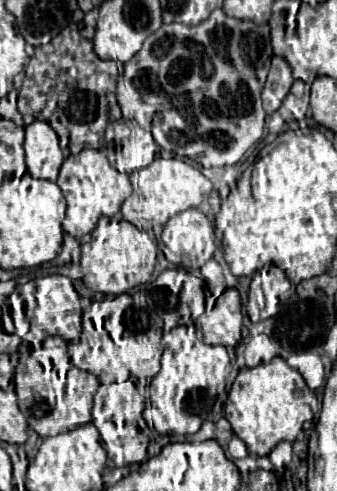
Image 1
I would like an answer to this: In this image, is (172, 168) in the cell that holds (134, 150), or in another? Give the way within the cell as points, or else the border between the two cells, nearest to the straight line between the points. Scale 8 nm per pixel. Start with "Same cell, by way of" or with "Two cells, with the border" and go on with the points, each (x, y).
Two cells, with the border (129, 177), (133, 172), (136, 172), (141, 168), (145, 168), (145, 166), (151, 164), (153, 160)

